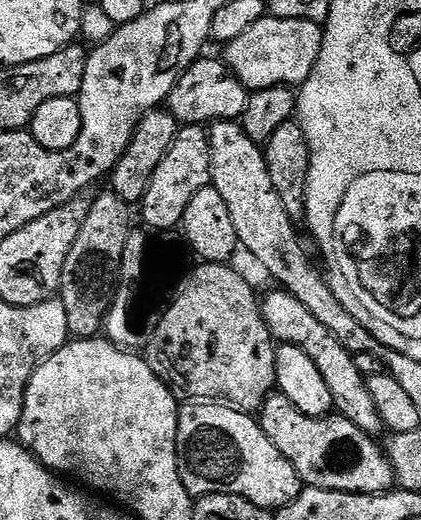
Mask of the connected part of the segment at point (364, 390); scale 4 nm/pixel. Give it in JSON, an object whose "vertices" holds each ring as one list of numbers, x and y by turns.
{"vertices":[[280,287,274,290,274,293,267,294,261,301,261,314,271,335,278,342,307,351,307,355,311,355,311,363,319,367,323,380,331,390,334,410,351,423,355,423,355,427,359,427,359,431,363,431,367,436,380,438,383,426,379,411,375,411,375,403,371,403,369,382,366,374,362,373,357,365,357,357,348,353,343,343,339,343,339,339,335,339,335,335,331,335,331,331,327,331,327,327,323,327,323,323,319,323,319,319,315,319,315,315,311,315,311,311,307,311,307,307,299,303,299,299,295,299,295,295,286,293]]}

